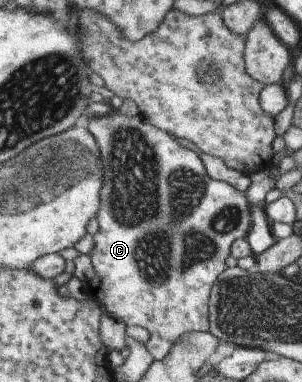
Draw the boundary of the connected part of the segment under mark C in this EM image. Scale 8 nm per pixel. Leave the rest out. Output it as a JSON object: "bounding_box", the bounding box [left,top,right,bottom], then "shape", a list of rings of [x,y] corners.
{"bounding_box":[88,111,253,361],"shape":[[[117,111],[110,114],[109,117],[92,117],[88,123],[88,128],[96,141],[100,144],[101,156],[104,158],[104,192],[101,193],[103,208],[100,210],[97,221],[99,229],[92,236],[94,238],[94,249],[91,253],[92,263],[97,270],[96,289],[99,296],[99,302],[115,320],[122,321],[126,325],[136,325],[146,328],[151,334],[151,340],[147,343],[147,350],[154,356],[157,361],[162,361],[174,344],[184,335],[192,332],[209,333],[211,331],[211,321],[209,308],[211,307],[211,293],[225,271],[226,258],[231,255],[231,249],[234,247],[236,240],[248,237],[250,226],[253,224],[253,210],[250,210],[250,202],[246,194],[229,184],[228,182],[216,181],[208,175],[204,162],[200,154],[194,150],[184,148],[172,134],[152,126],[152,124],[141,115],[138,117],[123,116]]]}

